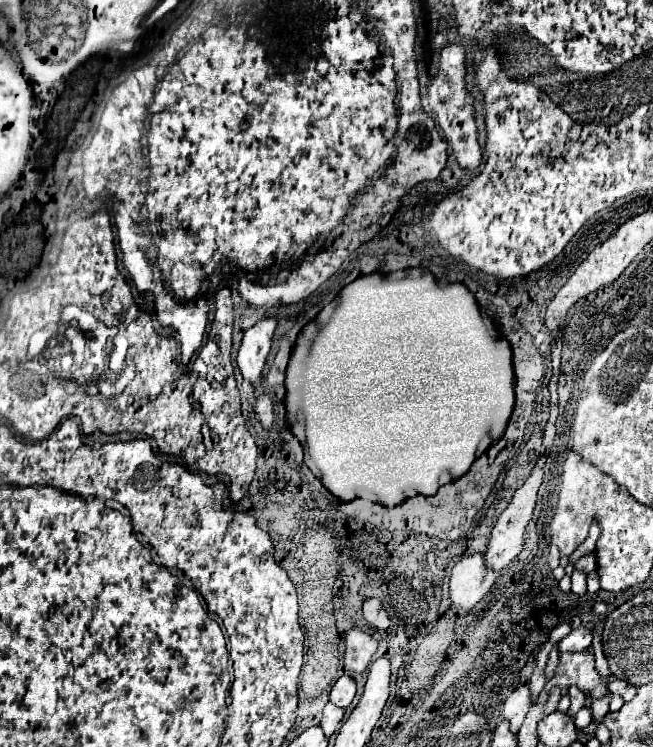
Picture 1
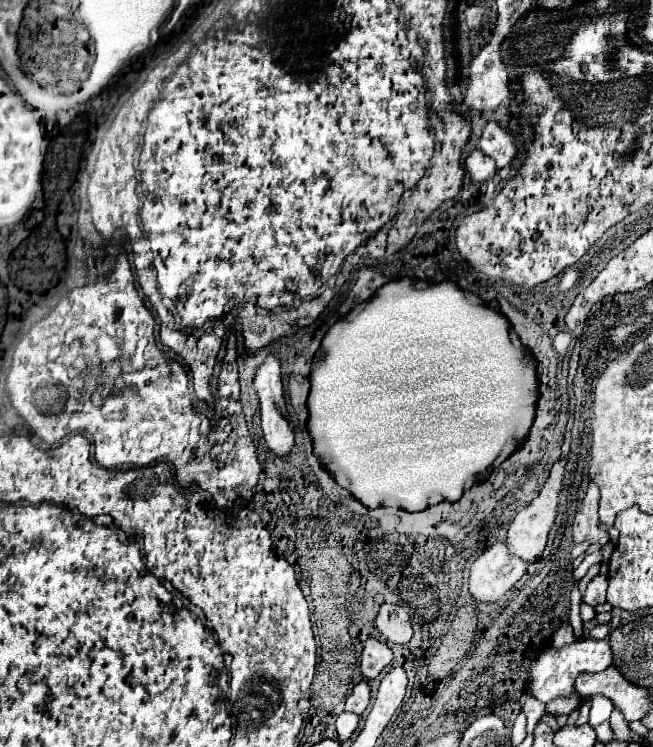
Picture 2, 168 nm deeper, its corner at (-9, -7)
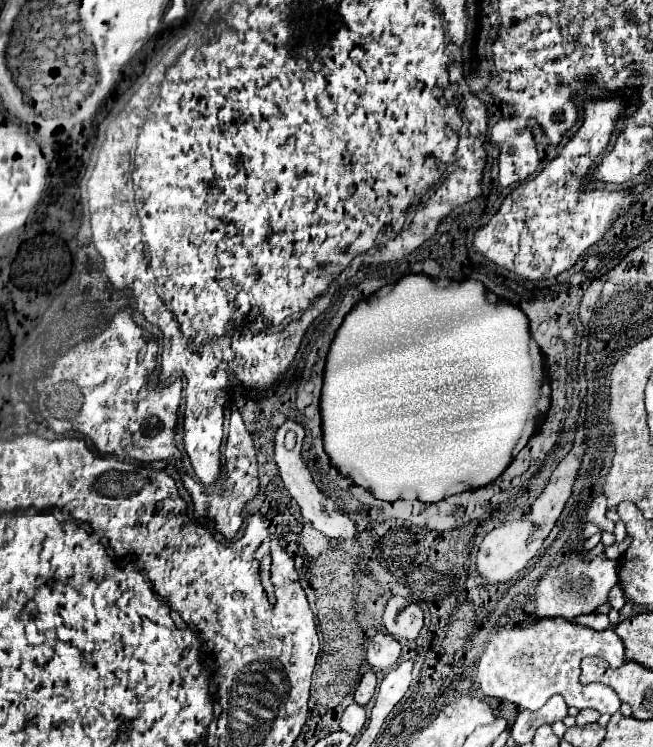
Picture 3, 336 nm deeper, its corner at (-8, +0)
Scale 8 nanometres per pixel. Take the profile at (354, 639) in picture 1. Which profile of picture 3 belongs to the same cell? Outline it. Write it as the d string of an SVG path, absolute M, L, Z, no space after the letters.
M377 633L367 647L367 661L371 663L373 671L387 671L391 669L401 657L401 645L387 633Z

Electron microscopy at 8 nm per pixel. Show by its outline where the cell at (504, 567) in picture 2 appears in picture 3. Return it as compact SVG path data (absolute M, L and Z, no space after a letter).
M507 521L499 527L495 527L491 533L487 533L487 537L483 539L481 547L479 547L479 555L477 555L477 569L479 573L489 581L489 583L503 583L509 581L513 575L517 575L539 551L543 541L529 541L531 533L537 527L533 527L531 521Z

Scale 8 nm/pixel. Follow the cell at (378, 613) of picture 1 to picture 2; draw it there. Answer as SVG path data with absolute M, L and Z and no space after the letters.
M382 604L376 616L376 628L392 642L404 644L412 638L412 624L410 616L404 608L394 604Z

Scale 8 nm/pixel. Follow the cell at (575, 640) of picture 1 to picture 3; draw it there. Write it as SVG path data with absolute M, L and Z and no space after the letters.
M561 617L541 619L527 627L503 627L493 633L477 663L477 677L481 683L481 691L487 697L505 699L527 711L541 709L551 695L559 694L563 695L568 707L589 707L599 713L613 715L621 707L617 693L613 689L605 689L605 685L581 685L579 681L579 663L583 657L589 655L603 657L613 669L627 661L625 649L613 627L595 631Z

